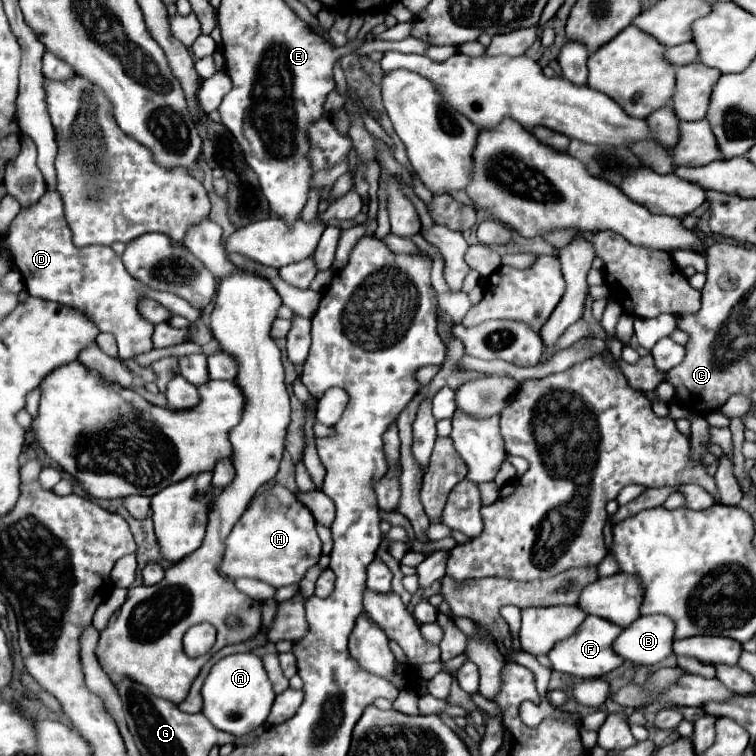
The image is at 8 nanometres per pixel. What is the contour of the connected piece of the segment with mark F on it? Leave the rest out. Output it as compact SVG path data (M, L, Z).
M589 615L567 639L561 639L559 643L555 643L555 647L547 653L547 659L551 661L553 671L569 673L569 675L583 677L583 679L601 677L605 673L611 673L613 669L617 669L623 663L623 659L611 651L611 643L619 633L621 633L621 627L607 623L601 617Z

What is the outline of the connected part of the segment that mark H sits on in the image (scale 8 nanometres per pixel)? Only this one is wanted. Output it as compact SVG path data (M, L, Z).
M273 485L255 495L247 511L235 523L225 541L221 571L231 579L253 577L273 587L283 587L299 583L307 569L319 561L319 555L321 539L317 535L311 511L307 511L307 507L303 507L287 487Z

